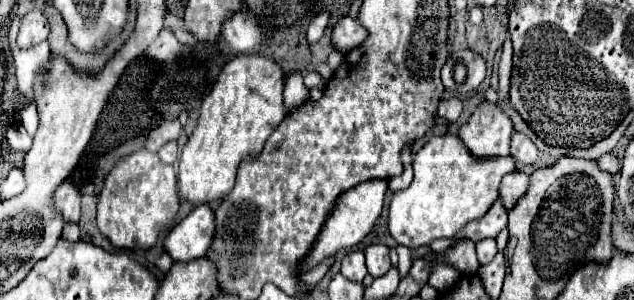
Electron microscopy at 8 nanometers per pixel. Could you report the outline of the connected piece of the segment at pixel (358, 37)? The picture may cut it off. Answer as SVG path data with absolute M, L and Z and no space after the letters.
M350 16L340 18L338 26L334 26L332 30L332 44L334 48L340 48L340 52L348 52L362 46L366 38L368 38L366 28L356 18Z

